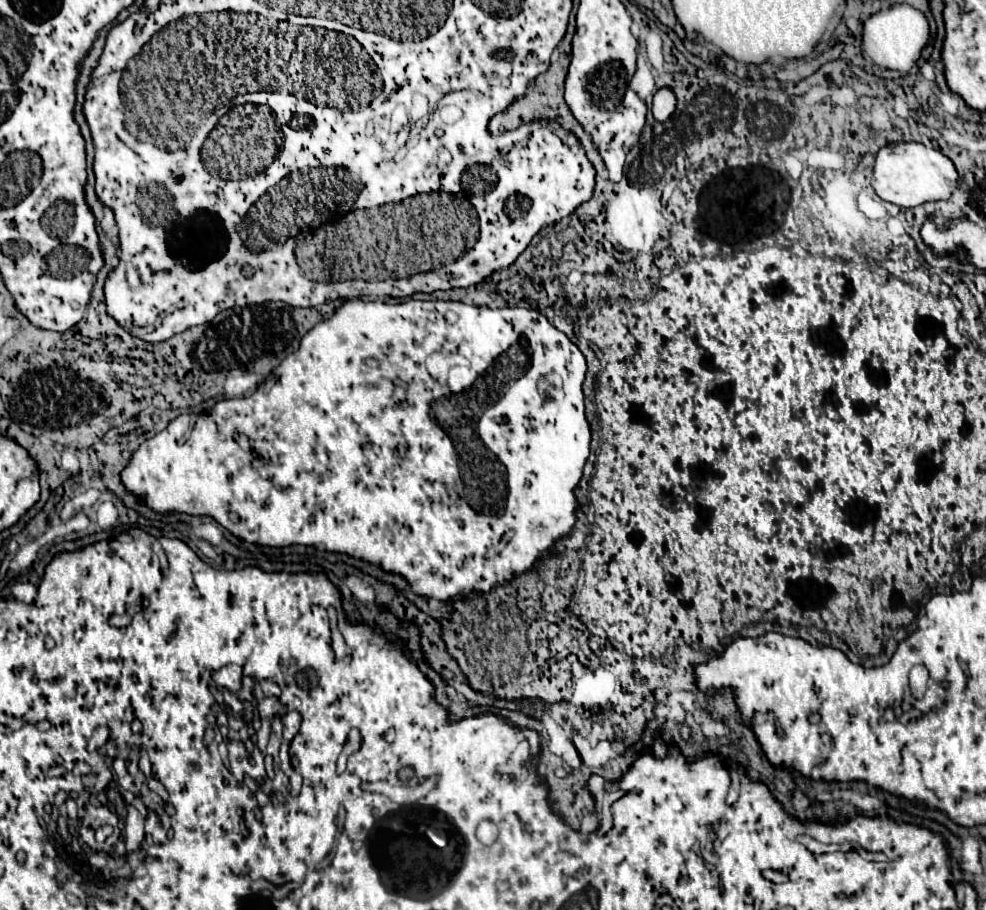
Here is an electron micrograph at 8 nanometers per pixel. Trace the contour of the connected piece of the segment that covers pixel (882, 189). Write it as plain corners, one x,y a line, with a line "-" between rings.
899,142
887,144
879,150
873,178
873,188
881,200
887,200
901,208
915,208
925,202
949,200
951,192
957,188
959,174
953,162
939,150
927,148
919,142

